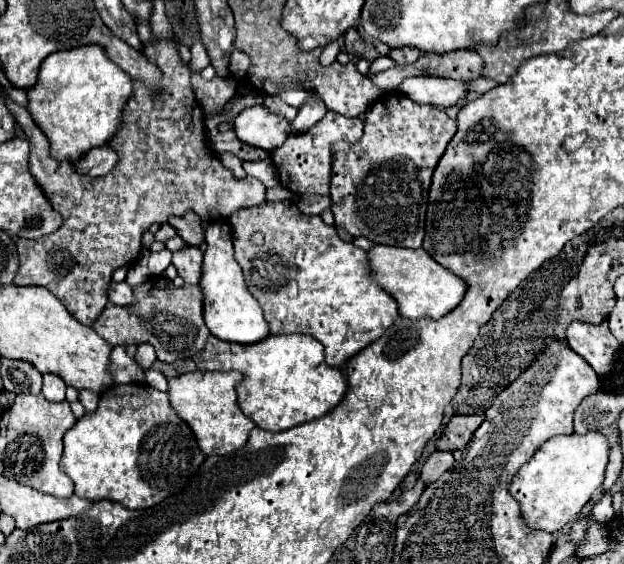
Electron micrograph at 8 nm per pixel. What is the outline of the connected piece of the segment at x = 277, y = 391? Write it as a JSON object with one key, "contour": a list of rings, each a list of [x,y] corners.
{"contour":[[[279,334],[267,336],[255,344],[233,344],[225,340],[217,340],[217,336],[209,336],[207,344],[201,352],[193,356],[193,362],[199,370],[237,370],[243,374],[243,380],[237,382],[237,404],[241,412],[251,418],[259,428],[269,432],[283,432],[297,424],[309,422],[313,418],[325,416],[331,408],[335,408],[345,390],[345,374],[339,368],[331,368],[325,364],[323,344],[309,334]]]}

